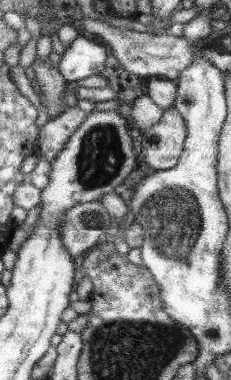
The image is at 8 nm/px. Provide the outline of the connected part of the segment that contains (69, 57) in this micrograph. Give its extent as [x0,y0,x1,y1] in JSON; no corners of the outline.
[59,35,106,83]

